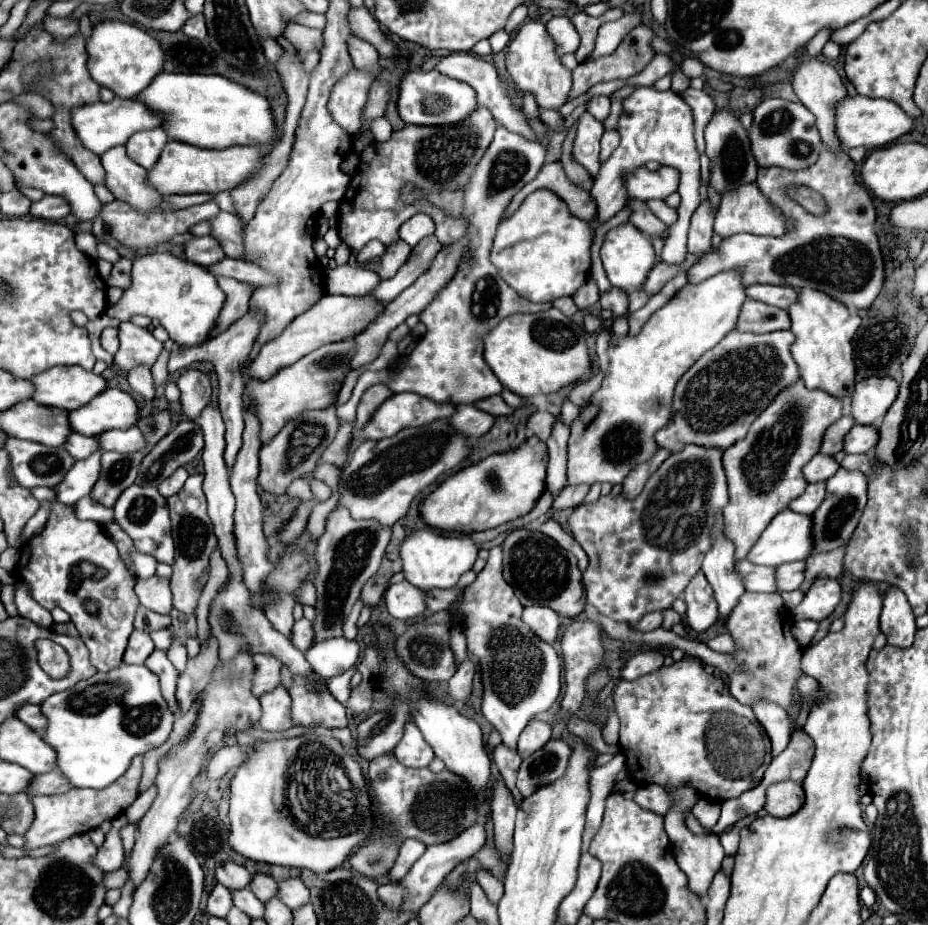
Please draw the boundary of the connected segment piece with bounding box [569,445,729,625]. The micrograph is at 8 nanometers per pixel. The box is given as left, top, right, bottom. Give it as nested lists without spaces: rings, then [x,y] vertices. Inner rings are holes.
[[[689,445],[681,455],[671,455],[663,461],[639,497],[629,501],[623,495],[607,495],[599,497],[597,503],[575,507],[569,517],[569,529],[589,555],[589,567],[583,573],[587,603],[595,605],[599,613],[631,625],[651,611],[671,607],[673,601],[681,597],[691,577],[699,571],[705,551],[709,551],[709,531],[715,523],[715,513],[729,501],[721,455],[719,449]]]

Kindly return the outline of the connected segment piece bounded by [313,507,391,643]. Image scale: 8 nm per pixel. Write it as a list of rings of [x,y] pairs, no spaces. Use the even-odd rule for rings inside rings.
[[[337,507],[327,517],[327,527],[323,537],[315,545],[315,561],[317,561],[317,577],[313,579],[317,589],[315,611],[317,617],[313,621],[315,643],[343,637],[343,623],[361,595],[361,587],[373,577],[381,565],[385,549],[389,545],[391,531],[385,531],[379,523],[373,521],[355,521],[351,519],[345,507]]]

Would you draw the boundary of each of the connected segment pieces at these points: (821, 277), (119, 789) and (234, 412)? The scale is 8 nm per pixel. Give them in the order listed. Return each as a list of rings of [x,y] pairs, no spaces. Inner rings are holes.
[[[823,147],[823,149],[821,149],[821,155],[819,155],[817,163],[813,163],[811,167],[801,169],[801,171],[785,171],[785,169],[779,169],[779,167],[759,169],[759,175],[757,175],[756,183],[759,185],[761,192],[770,199],[771,203],[781,210],[781,215],[783,215],[783,219],[785,219],[785,225],[787,225],[787,219],[789,219],[789,231],[787,231],[783,237],[733,235],[733,237],[729,237],[729,239],[723,239],[723,241],[721,241],[721,245],[717,247],[717,251],[711,251],[709,255],[701,257],[701,259],[699,259],[699,261],[697,261],[697,263],[695,263],[695,265],[687,271],[687,275],[689,275],[689,283],[701,283],[701,281],[705,281],[705,279],[709,279],[709,277],[713,277],[713,275],[717,275],[717,273],[721,273],[721,271],[739,271],[739,273],[741,273],[741,283],[743,283],[743,287],[749,287],[749,285],[753,285],[753,283],[771,283],[771,285],[789,285],[789,287],[813,287],[813,289],[825,291],[825,293],[827,293],[827,295],[831,295],[833,299],[837,299],[837,301],[845,303],[851,311],[859,311],[859,309],[869,307],[869,303],[873,303],[873,299],[879,295],[881,285],[883,285],[883,255],[881,255],[881,249],[879,249],[879,243],[877,243],[877,235],[875,235],[875,207],[873,207],[871,197],[869,197],[869,193],[865,191],[865,187],[861,187],[861,185],[857,185],[857,183],[855,183],[853,169],[855,169],[855,163],[849,159],[849,155],[847,155],[845,151],[841,151],[841,153],[833,153],[829,147]],[[791,185],[807,185],[807,187],[811,187],[813,191],[821,193],[821,195],[825,197],[827,211],[825,211],[823,215],[813,215],[813,213],[805,211],[805,209],[803,209],[797,201],[793,201],[793,199],[789,199],[789,197],[785,195],[785,187],[791,187]]]
[[[143,757],[133,759],[129,771],[117,779],[117,783],[105,787],[105,789],[71,789],[67,793],[61,795],[37,795],[33,797],[33,805],[35,805],[35,821],[29,827],[29,831],[25,833],[25,845],[23,849],[39,849],[45,845],[55,845],[57,841],[71,837],[71,835],[79,835],[79,833],[87,833],[95,827],[99,827],[105,819],[115,819],[119,817],[137,797],[137,787],[139,787],[139,779],[141,779],[141,761]]]
[[[249,311],[245,317],[241,317],[237,323],[233,323],[225,333],[217,335],[215,339],[211,339],[209,343],[203,343],[201,347],[193,347],[183,351],[173,351],[170,353],[167,364],[170,373],[179,369],[188,368],[191,364],[200,361],[209,361],[215,365],[215,371],[219,375],[219,407],[221,407],[221,415],[225,419],[227,425],[227,433],[225,433],[225,441],[227,441],[227,449],[225,449],[225,463],[231,469],[237,457],[237,451],[241,447],[241,433],[243,433],[243,409],[245,409],[245,383],[241,377],[241,363],[247,361],[251,347],[257,339],[259,327],[263,323],[261,313],[253,313]]]

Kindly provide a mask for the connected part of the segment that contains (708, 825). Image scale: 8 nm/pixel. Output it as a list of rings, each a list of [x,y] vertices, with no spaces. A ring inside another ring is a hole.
[[[701,797],[691,811],[693,811],[693,815],[697,817],[697,821],[701,823],[701,827],[707,829],[707,831],[711,831],[713,825],[717,823],[717,819],[719,819],[721,805],[715,803],[715,801],[709,801],[709,799],[703,799],[703,797]]]

